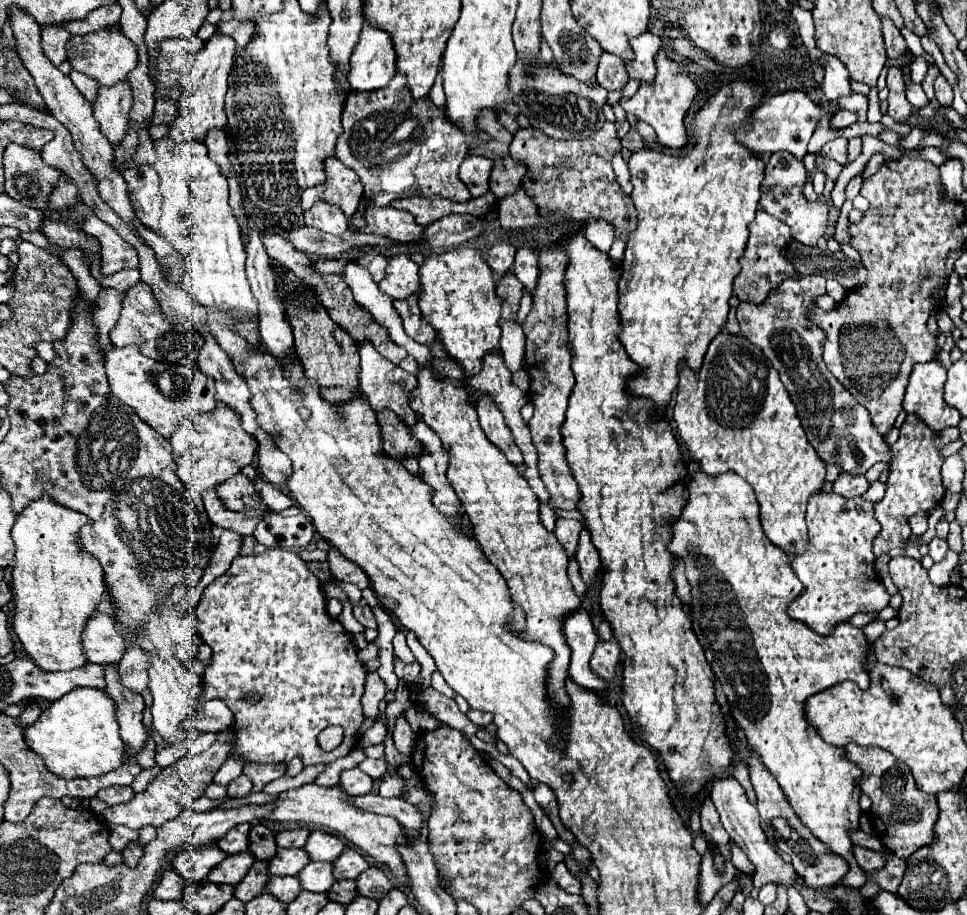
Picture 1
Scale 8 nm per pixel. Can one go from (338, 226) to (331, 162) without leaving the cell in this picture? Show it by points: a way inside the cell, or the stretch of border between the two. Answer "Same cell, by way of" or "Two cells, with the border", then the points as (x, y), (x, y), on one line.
Two cells, with the border (303, 211), (310, 209), (316, 201), (326, 200), (328, 203), (339, 207), (349, 220)

